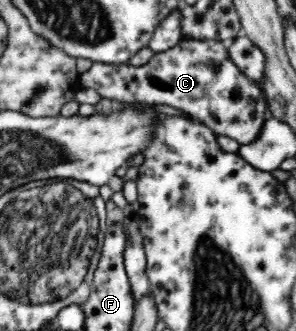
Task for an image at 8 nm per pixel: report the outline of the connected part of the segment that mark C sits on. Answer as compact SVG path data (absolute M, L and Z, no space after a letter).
M184 37L176 46L164 52L154 53L150 60L142 65L92 63L91 67L80 74L83 87L94 89L104 99L113 103L145 102L147 104L168 104L172 108L179 108L187 115L201 120L217 135L238 141L241 145L253 143L260 134L265 120L269 117L267 100L263 89L256 82L251 81L232 62L228 43L217 40L196 40Z

